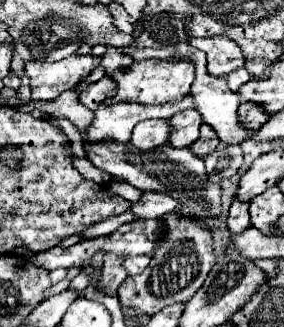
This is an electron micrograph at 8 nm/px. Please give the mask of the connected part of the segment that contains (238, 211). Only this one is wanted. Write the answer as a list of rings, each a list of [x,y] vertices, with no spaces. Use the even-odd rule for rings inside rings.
[[[234,200],[230,206],[230,214],[228,214],[228,230],[232,234],[240,234],[242,230],[250,228],[250,216],[248,216],[248,202],[242,200]]]

